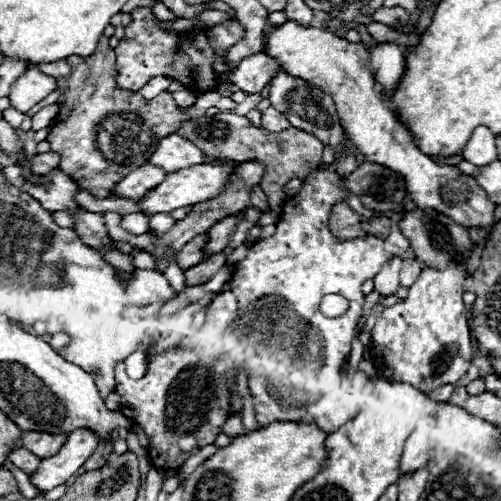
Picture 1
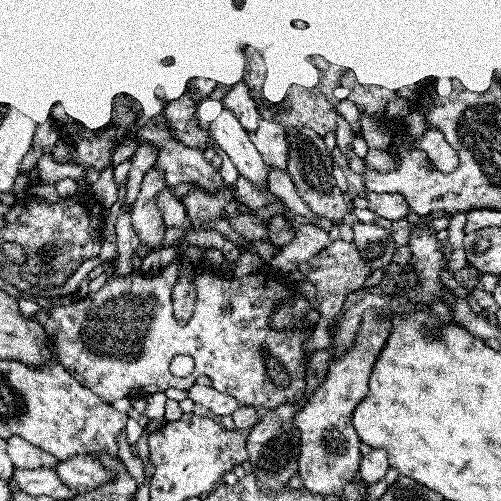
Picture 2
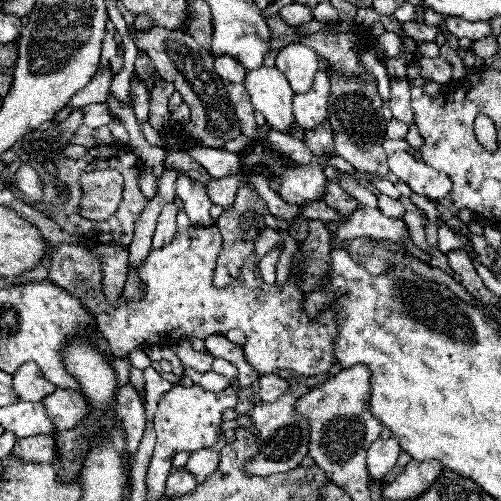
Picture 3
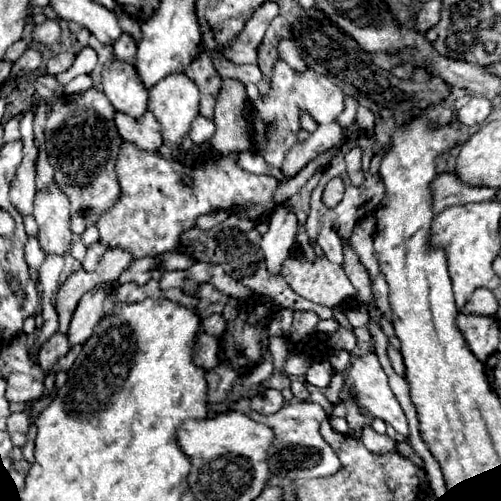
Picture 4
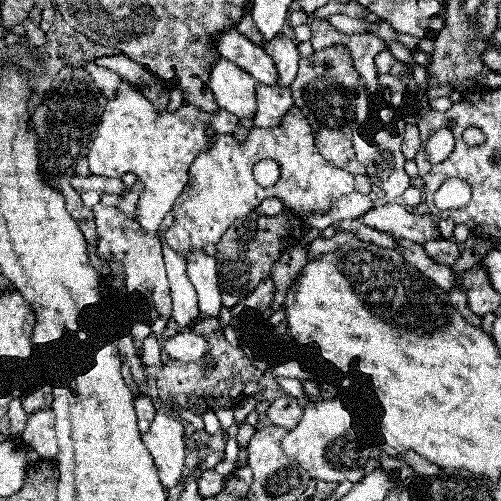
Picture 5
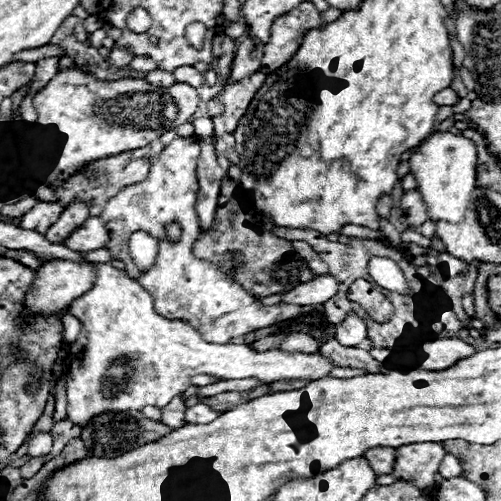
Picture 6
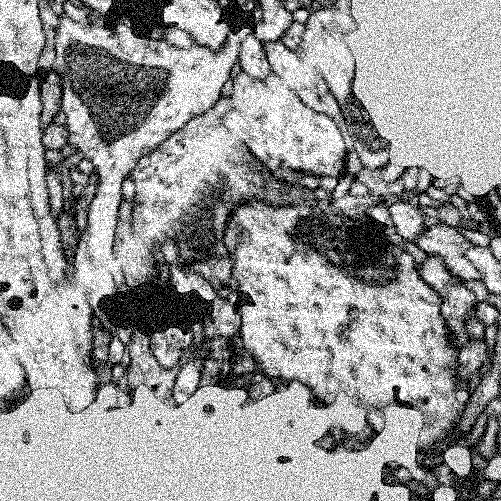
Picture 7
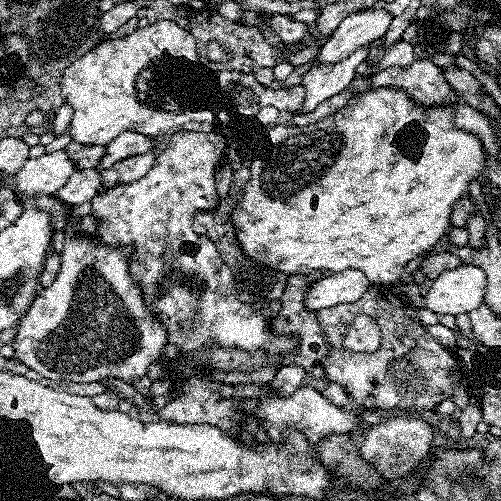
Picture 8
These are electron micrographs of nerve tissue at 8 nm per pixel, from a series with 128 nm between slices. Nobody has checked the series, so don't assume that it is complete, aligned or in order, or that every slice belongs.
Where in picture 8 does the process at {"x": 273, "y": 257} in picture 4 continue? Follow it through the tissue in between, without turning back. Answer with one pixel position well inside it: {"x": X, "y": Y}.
{"x": 341, "y": 288}

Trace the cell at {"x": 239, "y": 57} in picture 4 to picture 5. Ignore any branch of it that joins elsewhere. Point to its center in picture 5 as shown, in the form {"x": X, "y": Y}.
{"x": 131, "y": 72}

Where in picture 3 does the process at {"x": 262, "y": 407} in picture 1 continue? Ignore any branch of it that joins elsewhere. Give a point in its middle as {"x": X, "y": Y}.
{"x": 180, "y": 301}

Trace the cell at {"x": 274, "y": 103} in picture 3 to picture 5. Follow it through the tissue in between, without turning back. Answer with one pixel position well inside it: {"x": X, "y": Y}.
{"x": 234, "y": 88}

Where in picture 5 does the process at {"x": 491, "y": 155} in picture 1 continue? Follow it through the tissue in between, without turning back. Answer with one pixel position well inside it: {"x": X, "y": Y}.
{"x": 371, "y": 491}

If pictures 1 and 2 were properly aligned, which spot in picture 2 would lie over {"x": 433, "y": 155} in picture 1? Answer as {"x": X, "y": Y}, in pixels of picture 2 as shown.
{"x": 360, "y": 408}

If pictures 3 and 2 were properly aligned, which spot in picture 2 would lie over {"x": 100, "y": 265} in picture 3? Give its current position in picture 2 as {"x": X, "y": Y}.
{"x": 65, "y": 323}

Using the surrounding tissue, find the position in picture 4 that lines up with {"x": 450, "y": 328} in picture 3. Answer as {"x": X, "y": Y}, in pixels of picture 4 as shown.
{"x": 82, "y": 416}

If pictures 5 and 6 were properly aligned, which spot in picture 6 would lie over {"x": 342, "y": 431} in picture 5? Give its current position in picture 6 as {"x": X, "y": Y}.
{"x": 431, "y": 154}

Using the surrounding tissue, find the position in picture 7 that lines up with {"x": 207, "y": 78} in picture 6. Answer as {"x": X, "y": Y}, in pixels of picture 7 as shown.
{"x": 402, "y": 193}

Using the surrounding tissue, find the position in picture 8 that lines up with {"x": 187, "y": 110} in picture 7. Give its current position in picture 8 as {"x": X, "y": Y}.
{"x": 137, "y": 261}

